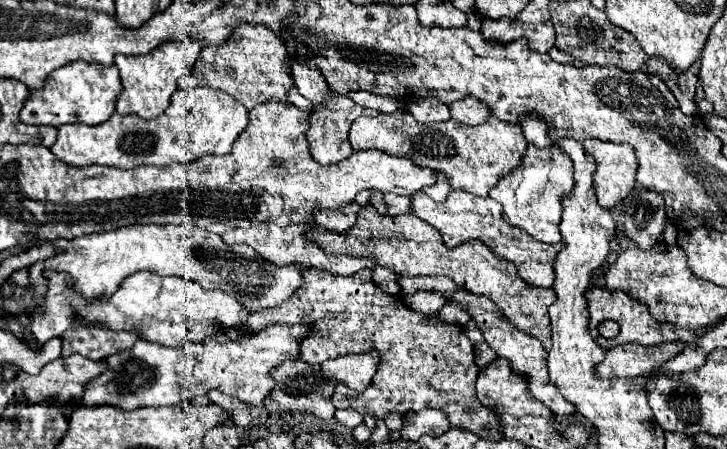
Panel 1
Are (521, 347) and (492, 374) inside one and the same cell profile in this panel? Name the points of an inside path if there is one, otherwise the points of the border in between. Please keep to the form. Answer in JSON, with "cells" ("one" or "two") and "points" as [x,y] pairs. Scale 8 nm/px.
{"cells":"two","points":[[498,356],[507,359],[515,373],[523,374],[529,378],[532,394],[545,403],[553,411],[554,416]]}

